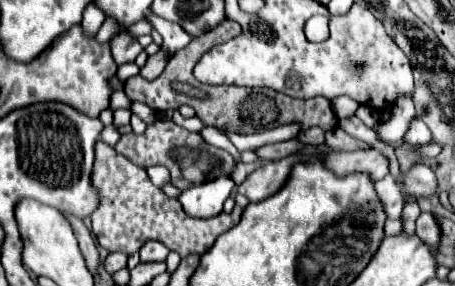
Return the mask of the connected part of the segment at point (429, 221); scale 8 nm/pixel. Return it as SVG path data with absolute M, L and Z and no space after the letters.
M421 214L417 218L417 236L425 244L433 244L433 246L439 244L439 224L433 214Z

